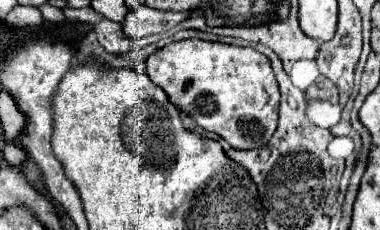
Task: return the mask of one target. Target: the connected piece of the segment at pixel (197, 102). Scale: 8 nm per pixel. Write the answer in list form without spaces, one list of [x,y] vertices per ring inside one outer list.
[[[197,38],[179,40],[163,46],[161,50],[157,50],[147,58],[147,76],[165,90],[171,104],[179,106],[179,110],[187,112],[201,128],[221,136],[237,150],[249,150],[267,144],[277,128],[277,112],[279,112],[277,80],[273,76],[269,58],[253,48],[237,48]]]

